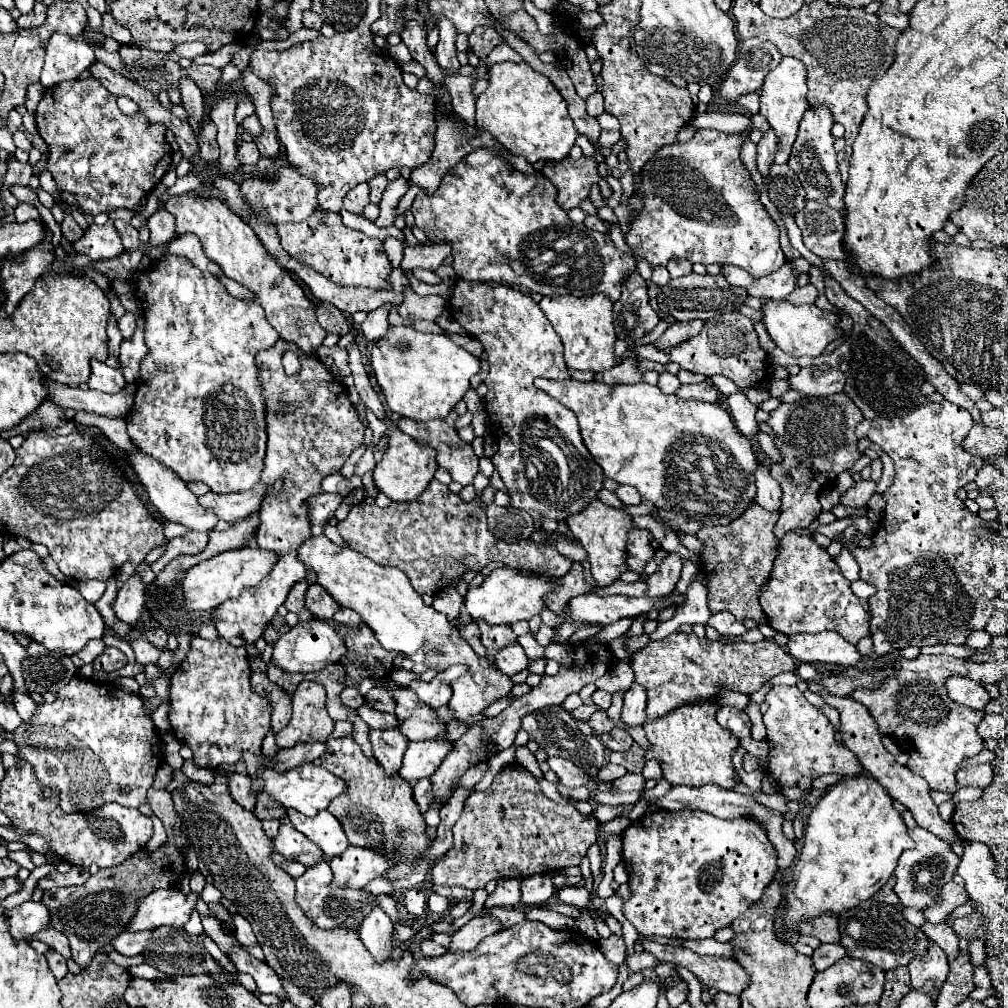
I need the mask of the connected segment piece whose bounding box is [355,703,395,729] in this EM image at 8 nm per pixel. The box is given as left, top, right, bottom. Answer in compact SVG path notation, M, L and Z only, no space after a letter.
M361 705L359 709L355 709L355 713L371 727L371 729L395 729L395 715L391 713L379 713L375 709L371 709L369 705Z

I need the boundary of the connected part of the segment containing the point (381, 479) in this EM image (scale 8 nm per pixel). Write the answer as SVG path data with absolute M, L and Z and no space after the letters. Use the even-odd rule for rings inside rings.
M391 429L389 437L391 437L389 449L385 451L383 459L375 465L373 479L379 487L379 491L385 493L389 499L393 499L393 501L413 501L425 491L425 487L429 485L429 481L433 479L433 475L439 467L437 461L435 461L435 451L433 451L433 447L419 445L415 439L411 439L409 435L397 431L397 429Z

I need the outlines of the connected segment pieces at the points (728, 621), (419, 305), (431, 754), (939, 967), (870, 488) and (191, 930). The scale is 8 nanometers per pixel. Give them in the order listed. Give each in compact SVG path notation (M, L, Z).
M727 611L711 615L711 619L707 621L707 625L713 627L713 629L717 629L721 635L727 635L727 637L731 637L731 635L743 635L747 631L745 625L741 621L737 621L733 615L729 615Z
M411 287L405 289L405 299L397 307L397 313L403 319L415 321L415 319L429 319L435 321L437 315L441 315L447 307L447 300L439 295L419 297Z
M429 739L429 743L409 743L403 755L399 775L409 783L417 783L419 779L433 775L451 749L453 749L451 741L441 743Z
M931 943L929 951L927 951L927 955L923 959L913 959L909 963L909 973L911 973L911 987L913 989L921 989L921 987L933 985L933 991L929 995L935 1001L937 995L939 995L941 985L947 979L949 963L947 963L947 957L941 951L941 947Z
M861 479L861 481L857 481L851 489L847 489L847 491L841 495L841 505L853 507L853 509L865 507L873 493L875 493L875 483Z
M195 909L194 912L191 914L190 919L184 925L184 929L188 935L198 936L204 932L200 915Z

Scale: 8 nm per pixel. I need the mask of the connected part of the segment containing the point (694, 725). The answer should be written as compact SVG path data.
M715 699L709 703L687 703L685 707L677 707L677 711L669 711L669 715L663 715L661 719L649 719L643 725L651 743L645 757L661 761L663 777L671 785L699 787L705 783L717 783L727 789L735 785L737 769L731 763L731 755L735 753L739 739L715 721L717 709L719 705Z

